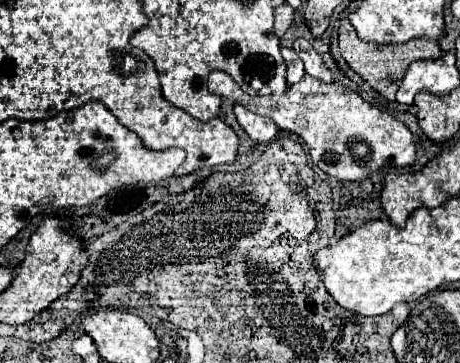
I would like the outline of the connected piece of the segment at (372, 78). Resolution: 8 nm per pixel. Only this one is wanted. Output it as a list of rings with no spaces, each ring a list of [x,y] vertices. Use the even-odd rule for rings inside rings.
[[[344,18],[340,22],[338,34],[340,34],[340,38],[338,38],[340,40],[340,54],[348,62],[348,66],[388,100],[396,98],[396,90],[398,90],[398,86],[402,82],[402,76],[404,76],[404,70],[408,68],[410,62],[436,58],[436,56],[442,54],[438,42],[434,42],[434,40],[410,40],[406,44],[372,44],[372,42],[364,42],[364,40],[358,38],[358,34],[356,34],[356,30],[350,24],[348,18]]]

